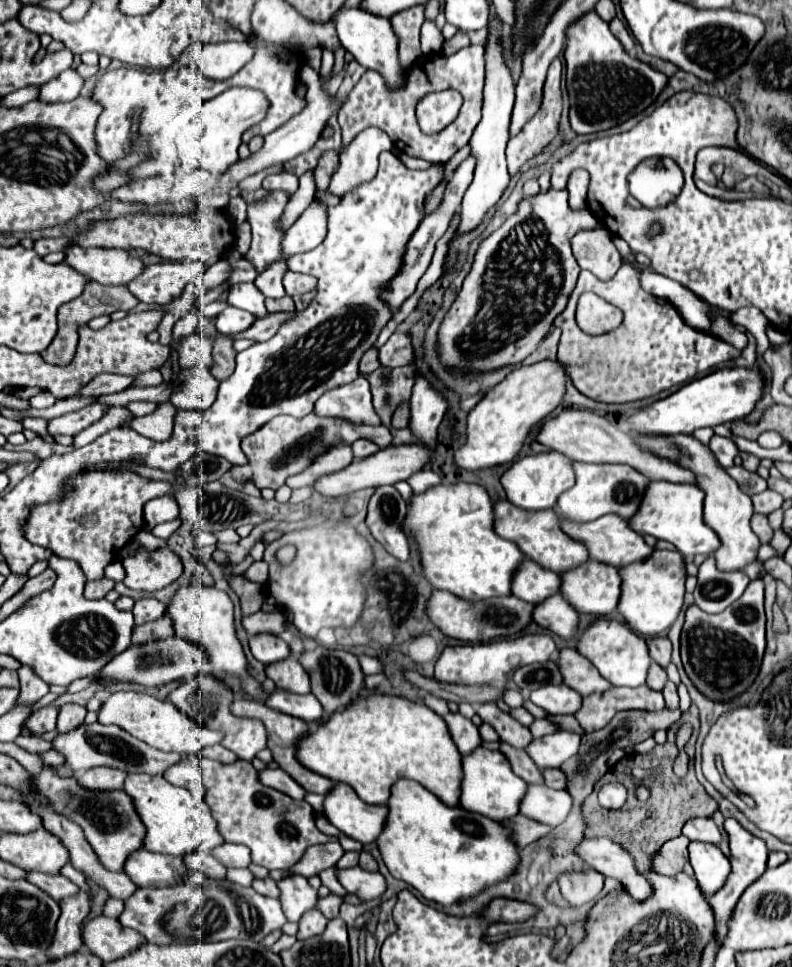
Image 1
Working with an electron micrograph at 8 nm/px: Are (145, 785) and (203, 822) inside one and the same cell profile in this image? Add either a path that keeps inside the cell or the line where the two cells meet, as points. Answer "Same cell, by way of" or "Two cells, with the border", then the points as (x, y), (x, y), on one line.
Same cell, by way of (164, 801), (185, 811)

